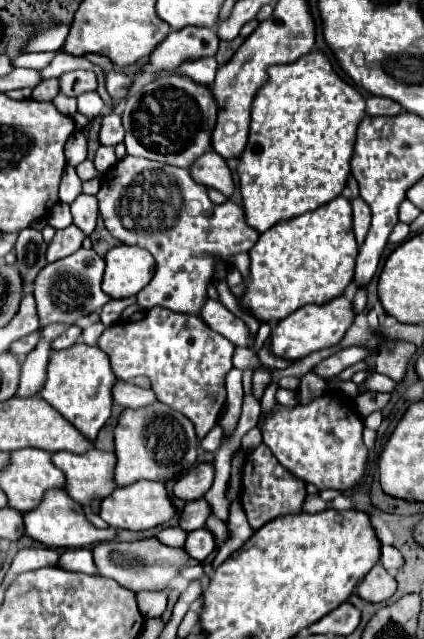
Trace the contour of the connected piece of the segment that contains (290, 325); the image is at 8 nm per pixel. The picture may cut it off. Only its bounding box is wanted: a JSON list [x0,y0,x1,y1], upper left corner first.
[268,296,354,362]

